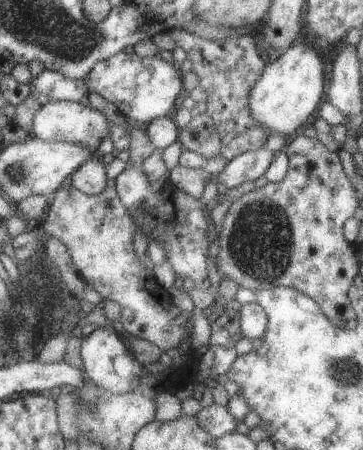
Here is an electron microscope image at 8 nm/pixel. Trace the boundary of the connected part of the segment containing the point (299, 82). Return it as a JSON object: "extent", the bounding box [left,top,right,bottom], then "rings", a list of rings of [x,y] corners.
{"extent":[246,44,325,139],"rings":[[[306,44],[289,45],[279,57],[272,63],[266,63],[259,78],[252,84],[251,90],[246,96],[249,114],[252,121],[260,126],[269,135],[281,135],[288,139],[293,136],[293,132],[309,118],[315,115],[323,94],[323,63],[325,57],[318,51]]]}

